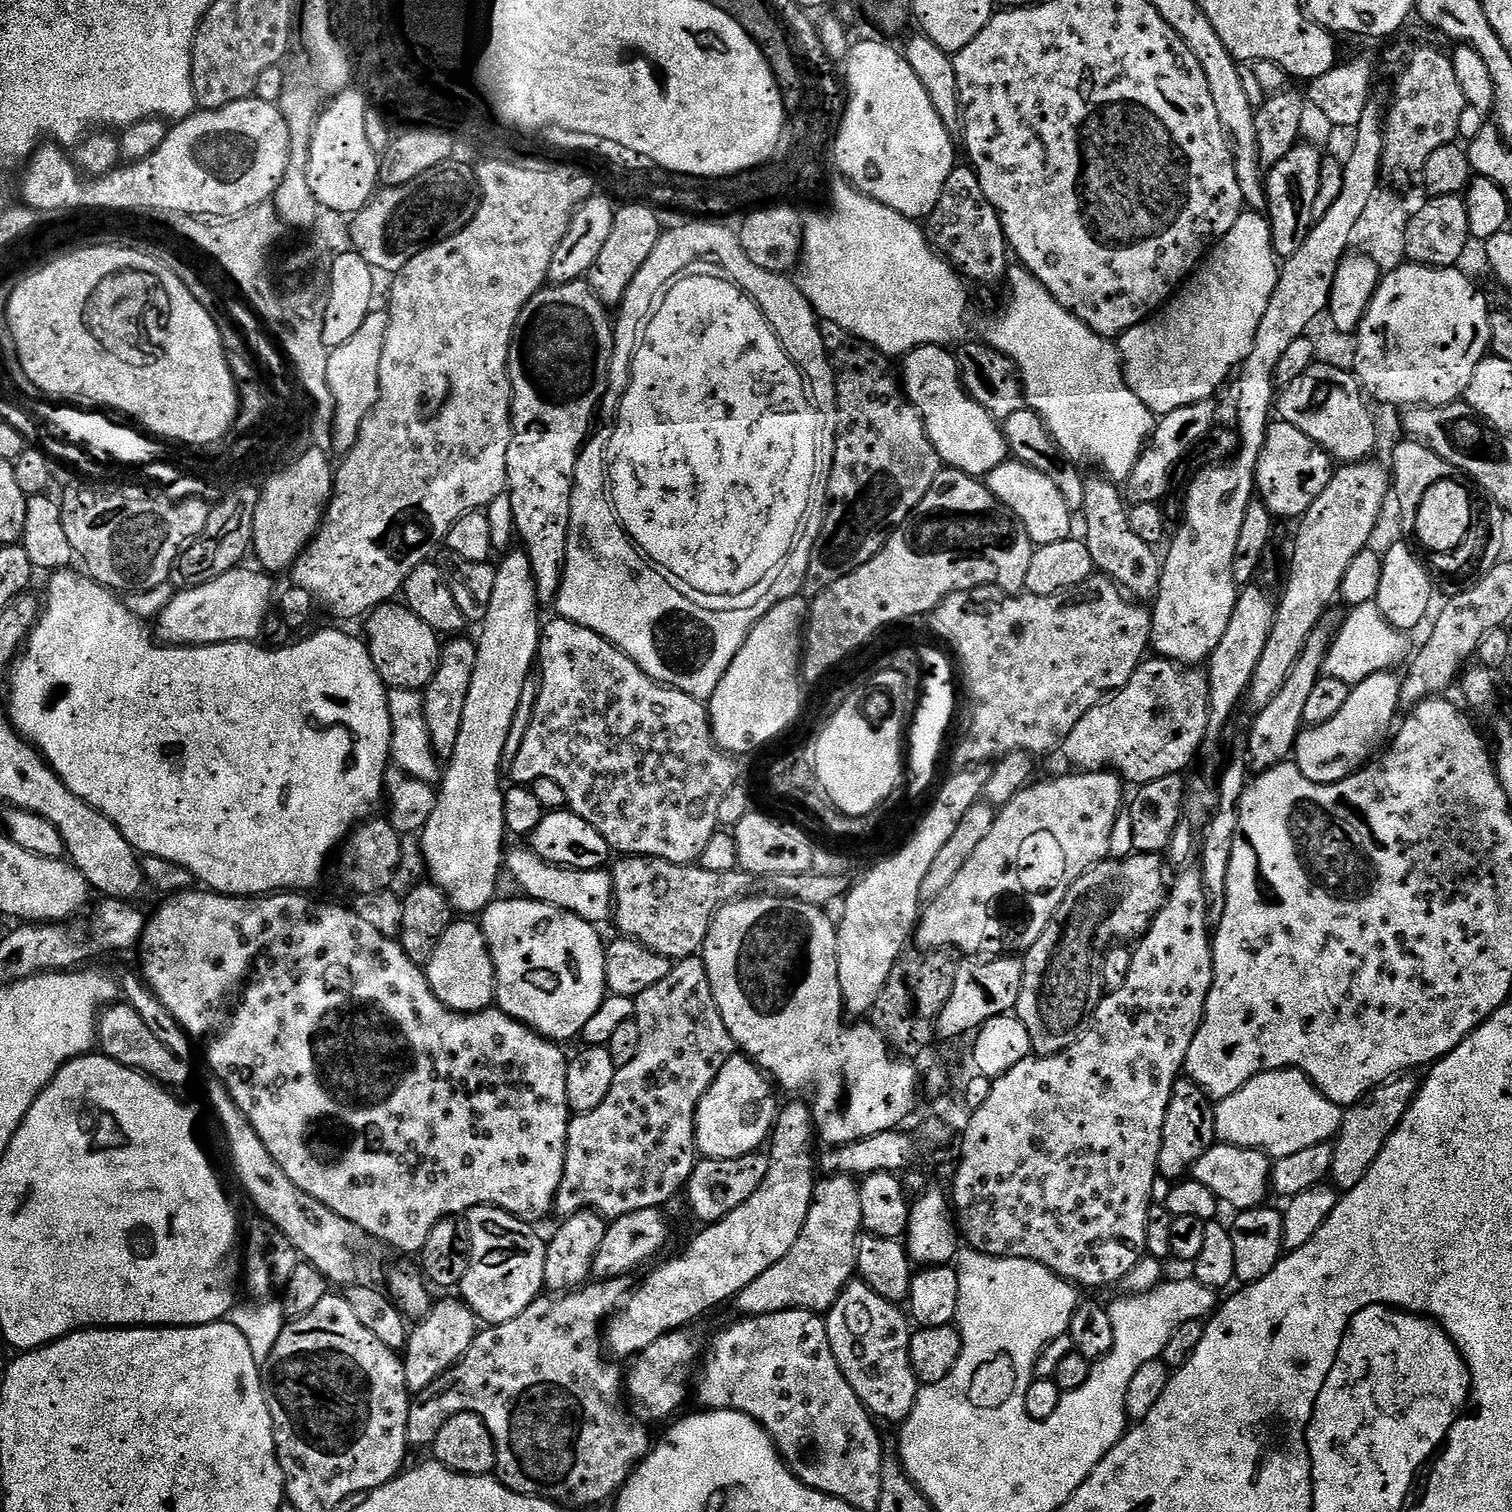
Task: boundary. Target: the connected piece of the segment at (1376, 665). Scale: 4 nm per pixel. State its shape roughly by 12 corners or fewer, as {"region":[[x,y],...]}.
{"region":[[1357,604],[1328,645],[1327,675],[1355,686],[1409,659],[1403,631]]}

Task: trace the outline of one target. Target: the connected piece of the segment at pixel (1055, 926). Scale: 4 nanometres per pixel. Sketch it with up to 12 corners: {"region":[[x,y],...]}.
{"region":[[1156,854],[1100,861],[1023,953],[1035,1055],[1084,1033],[1099,970],[1170,895]]}

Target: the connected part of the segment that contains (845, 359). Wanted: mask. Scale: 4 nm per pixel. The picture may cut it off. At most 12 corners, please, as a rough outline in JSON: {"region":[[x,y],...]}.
{"region":[[829,320],[830,503],[802,589],[881,552],[942,467],[893,361]]}

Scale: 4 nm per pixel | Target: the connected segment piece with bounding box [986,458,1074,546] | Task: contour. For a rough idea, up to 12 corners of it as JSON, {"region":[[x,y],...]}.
{"region":[[1015,458],[986,477],[1033,545],[1073,535],[1062,490]]}

